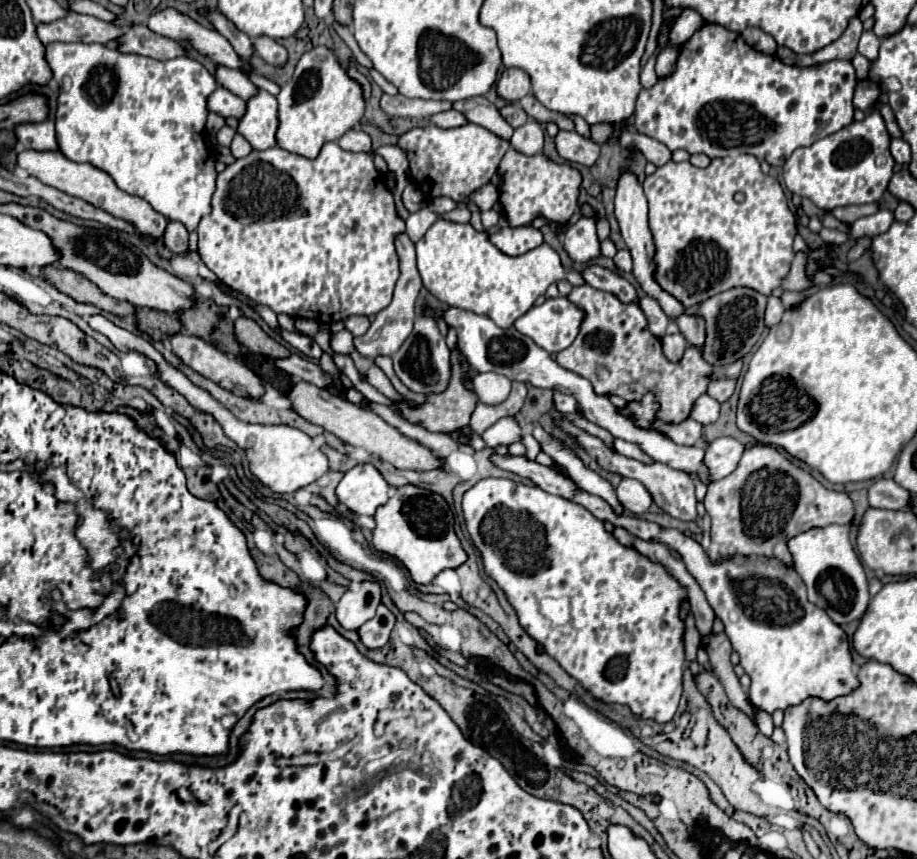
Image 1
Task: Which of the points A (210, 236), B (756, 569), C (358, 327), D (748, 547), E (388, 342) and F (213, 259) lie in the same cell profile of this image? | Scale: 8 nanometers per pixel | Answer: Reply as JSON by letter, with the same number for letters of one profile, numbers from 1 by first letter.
{"A":1,"B":2,"C":3,"D":4,"E":5,"F":1}

